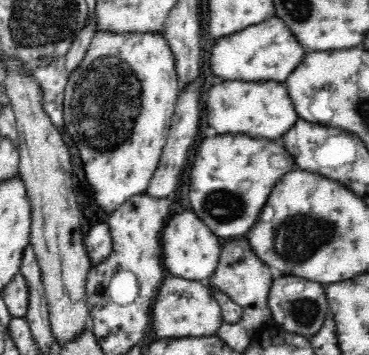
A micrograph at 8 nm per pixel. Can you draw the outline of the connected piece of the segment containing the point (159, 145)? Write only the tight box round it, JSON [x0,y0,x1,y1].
[64,29,180,213]

